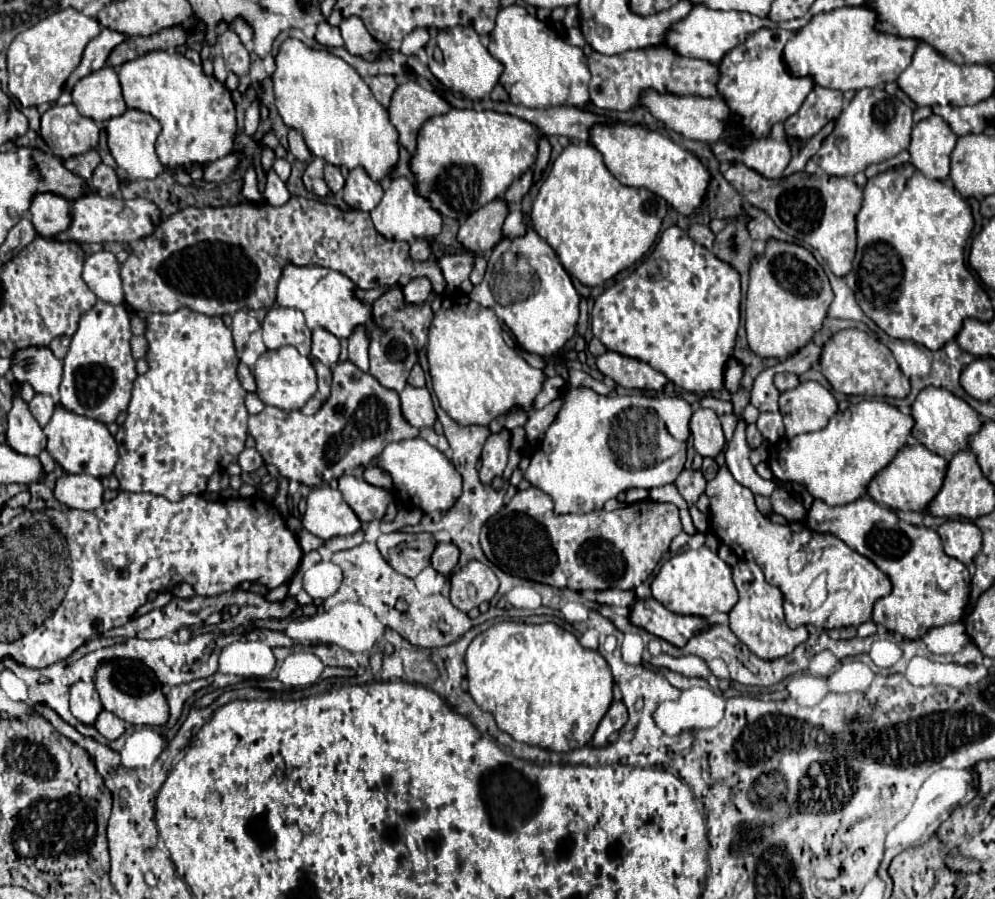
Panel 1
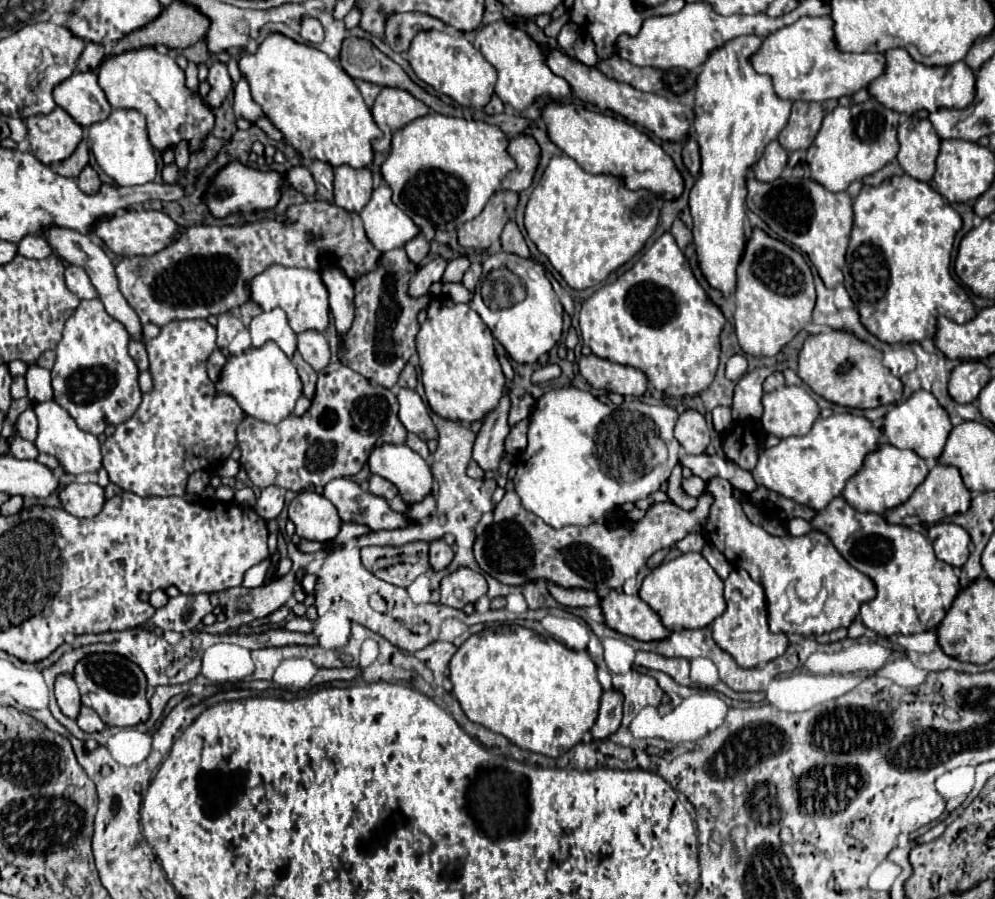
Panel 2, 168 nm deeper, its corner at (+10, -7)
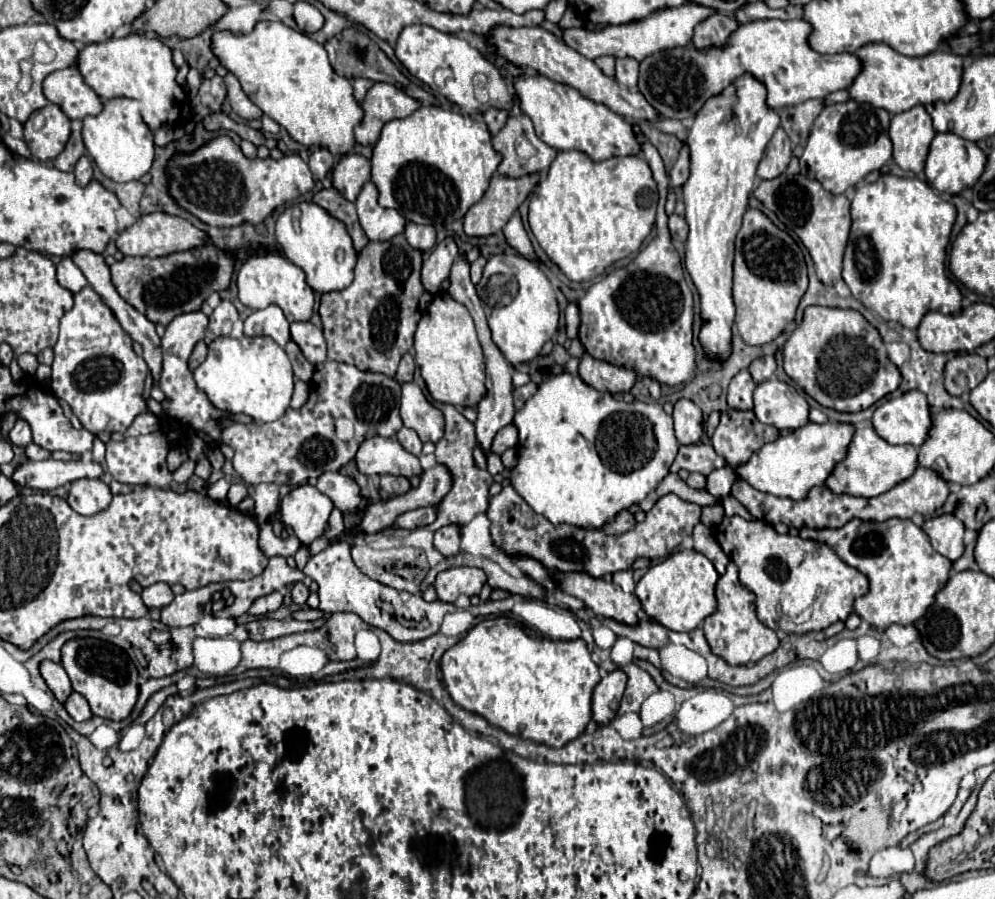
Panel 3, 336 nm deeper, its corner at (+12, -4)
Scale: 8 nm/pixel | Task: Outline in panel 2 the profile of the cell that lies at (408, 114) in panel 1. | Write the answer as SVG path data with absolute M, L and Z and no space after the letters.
M387 86L381 88L371 108L371 114L373 114L375 124L381 128L383 136L373 142L373 150L387 154L391 148L393 132L413 122L415 118L425 116L427 112L429 108L421 100L413 98L409 92L399 90L399 88L387 88Z

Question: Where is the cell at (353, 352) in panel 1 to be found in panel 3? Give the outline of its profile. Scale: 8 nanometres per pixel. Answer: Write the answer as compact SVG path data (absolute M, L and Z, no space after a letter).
M309 201L289 205L277 219L275 235L287 259L305 271L307 281L315 293L325 295L331 291L343 291L353 281L357 253L349 241L349 235L345 233L341 221L333 221L333 217L329 217L329 213L325 213L325 209L319 205Z

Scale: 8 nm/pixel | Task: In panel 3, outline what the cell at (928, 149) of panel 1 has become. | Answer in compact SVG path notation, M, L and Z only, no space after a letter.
M917 105L909 111L897 113L891 119L889 137L893 141L893 161L901 169L921 175L925 169L929 145L935 137L935 129L925 107Z

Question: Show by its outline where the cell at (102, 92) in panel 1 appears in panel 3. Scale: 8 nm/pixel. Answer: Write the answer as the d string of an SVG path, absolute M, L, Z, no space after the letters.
M75 65L47 75L43 81L43 93L51 103L59 105L69 119L85 119L103 109L103 101L83 81L83 75Z

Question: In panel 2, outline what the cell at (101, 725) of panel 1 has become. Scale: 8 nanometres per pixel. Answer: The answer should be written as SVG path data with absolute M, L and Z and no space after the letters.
M81 706L79 716L77 716L77 724L79 724L79 728L83 732L99 732L99 730L105 728L105 724L97 716L97 712L91 710L91 708L87 708L87 706Z

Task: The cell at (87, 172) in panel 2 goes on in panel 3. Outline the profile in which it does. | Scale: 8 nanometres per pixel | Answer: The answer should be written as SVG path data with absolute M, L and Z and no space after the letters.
M83 155L77 165L75 165L75 179L81 187L85 187L91 179L93 179L93 167L91 167L91 161L87 155Z

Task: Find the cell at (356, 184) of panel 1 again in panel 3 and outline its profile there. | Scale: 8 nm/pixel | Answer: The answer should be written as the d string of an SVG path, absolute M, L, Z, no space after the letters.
M355 153L341 157L341 161L333 169L333 187L347 201L355 201L359 191L369 179L371 179L371 163Z

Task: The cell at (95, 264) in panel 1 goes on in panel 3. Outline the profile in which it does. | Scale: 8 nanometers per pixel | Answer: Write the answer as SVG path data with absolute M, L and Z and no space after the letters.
M63 257L59 263L57 263L57 281L69 289L71 293L79 293L83 287L87 287L87 279L85 275L81 273L81 269L69 259L69 257Z

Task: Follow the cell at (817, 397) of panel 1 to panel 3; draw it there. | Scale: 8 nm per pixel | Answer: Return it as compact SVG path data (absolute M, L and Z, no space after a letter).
M771 377L757 385L755 393L755 415L761 423L777 429L799 429L809 423L809 403L801 397L795 387Z

